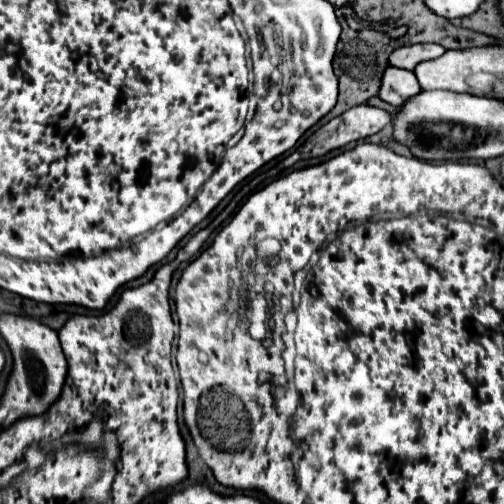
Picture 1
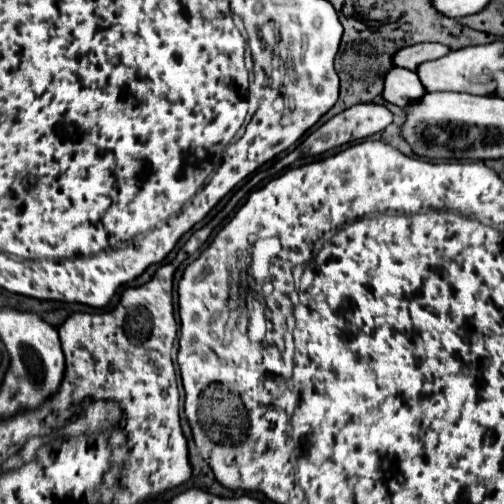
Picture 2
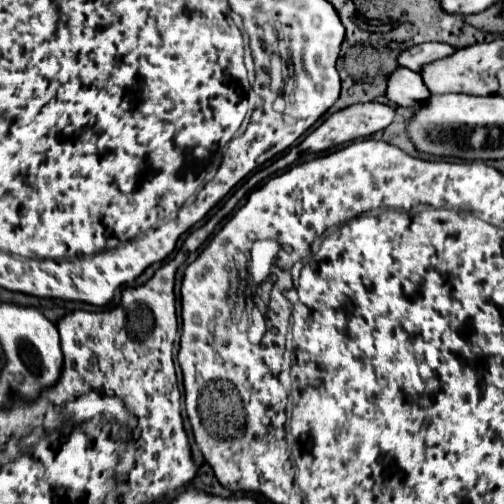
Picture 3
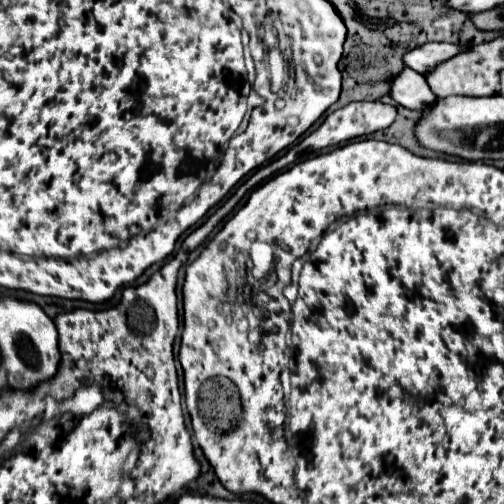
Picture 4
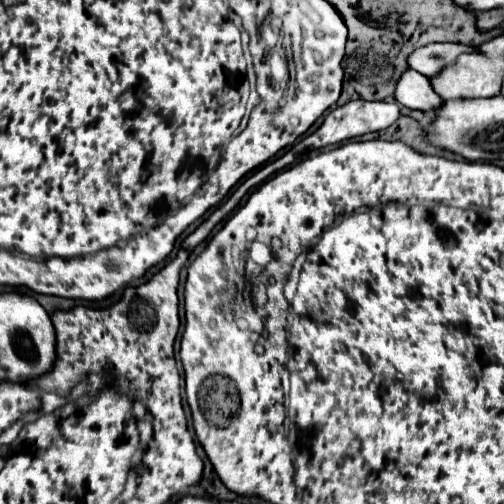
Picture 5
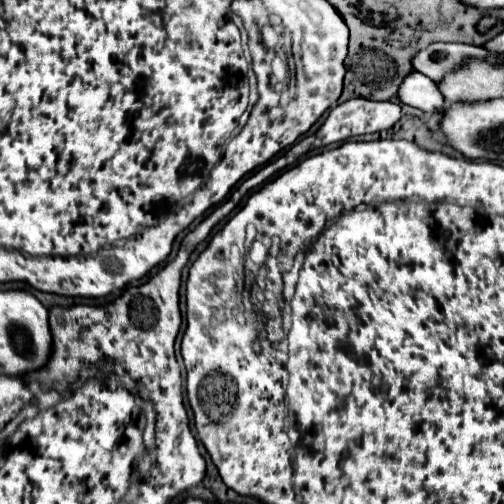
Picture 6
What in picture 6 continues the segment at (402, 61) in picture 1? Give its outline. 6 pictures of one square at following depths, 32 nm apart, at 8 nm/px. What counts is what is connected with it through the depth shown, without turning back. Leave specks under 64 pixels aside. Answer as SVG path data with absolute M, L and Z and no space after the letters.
M440 42L440 44L430 44L424 50L418 50L412 56L412 68L432 80L440 80L440 76L444 76L444 72L452 70L466 56L478 56L478 58L492 60L492 56L488 56L488 52L484 52L482 46L442 44Z

